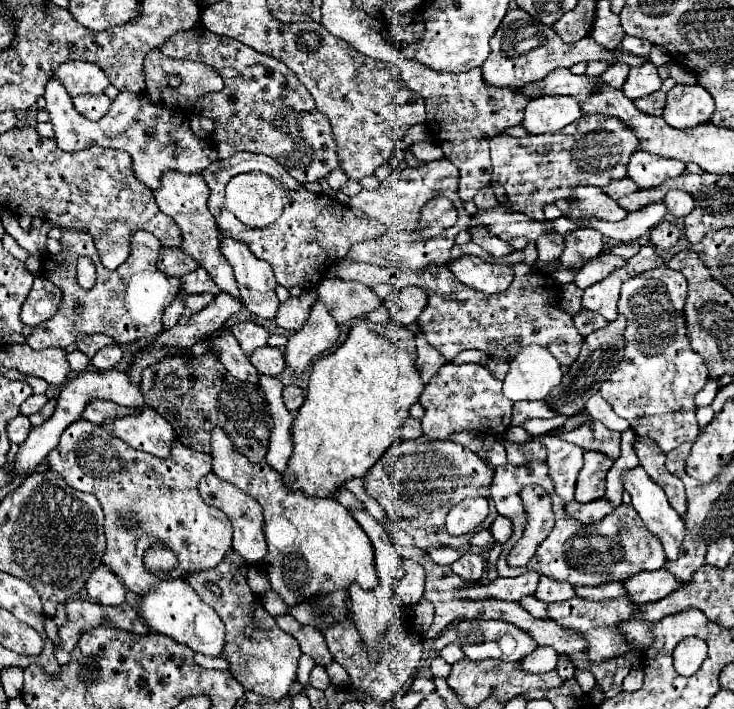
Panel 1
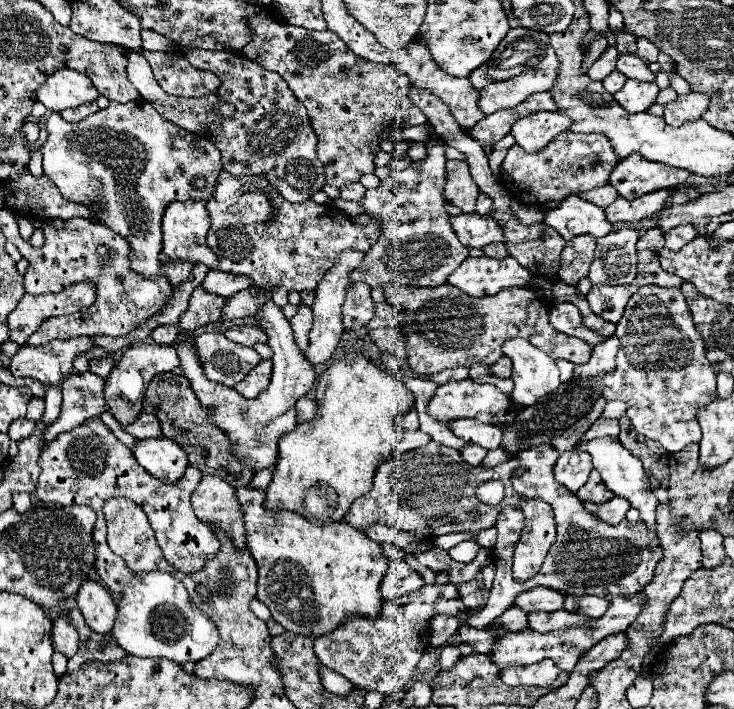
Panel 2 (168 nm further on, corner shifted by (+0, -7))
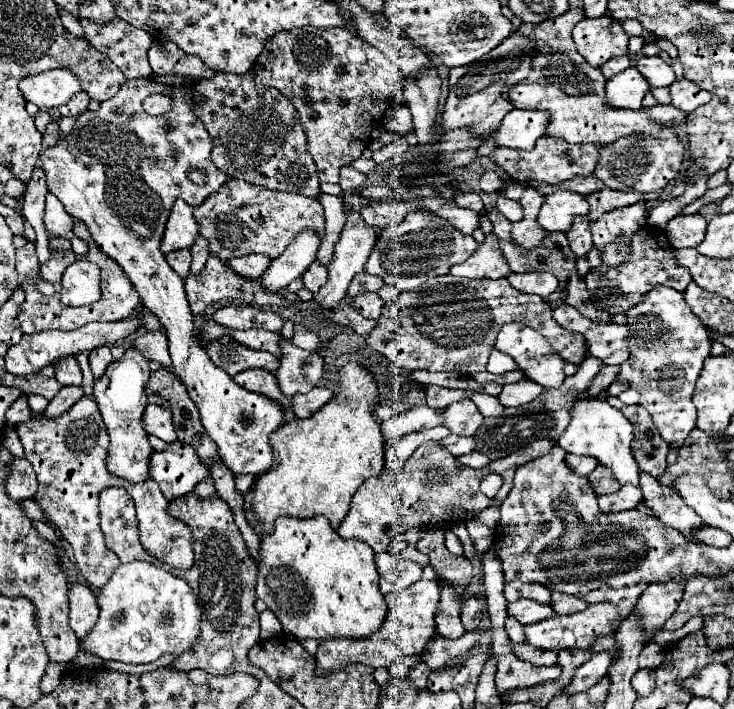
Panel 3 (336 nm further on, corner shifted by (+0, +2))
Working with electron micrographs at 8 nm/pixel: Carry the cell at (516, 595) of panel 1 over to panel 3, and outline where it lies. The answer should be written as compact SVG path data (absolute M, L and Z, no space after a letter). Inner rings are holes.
M418 581L404 591L386 595L388 613L376 633L372 633L366 639L358 639L358 641L356 639L328 639L328 641L320 643L320 647L316 651L316 663L318 663L320 673L334 671L334 669L346 667L350 663L364 663L372 669L390 667L400 657L420 655L424 651L426 643L436 633L434 615L436 615L438 599L440 599L438 581Z

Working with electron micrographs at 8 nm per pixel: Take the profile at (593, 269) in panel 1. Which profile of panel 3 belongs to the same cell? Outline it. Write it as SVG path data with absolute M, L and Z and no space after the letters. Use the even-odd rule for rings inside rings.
M636 203L630 207L614 209L604 213L598 221L592 221L592 237L594 245L602 251L602 259L606 265L620 265L628 259L630 237L646 225L644 203Z

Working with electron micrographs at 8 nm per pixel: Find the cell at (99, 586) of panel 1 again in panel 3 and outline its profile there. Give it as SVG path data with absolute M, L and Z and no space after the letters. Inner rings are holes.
M76 583L68 589L68 621L78 639L82 639L96 625L96 595L86 585Z

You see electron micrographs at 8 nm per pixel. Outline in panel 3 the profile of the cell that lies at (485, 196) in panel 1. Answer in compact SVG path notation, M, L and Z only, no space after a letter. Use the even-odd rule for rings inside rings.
M486 171L480 177L480 189L486 193L498 193L504 187L504 179L496 171Z

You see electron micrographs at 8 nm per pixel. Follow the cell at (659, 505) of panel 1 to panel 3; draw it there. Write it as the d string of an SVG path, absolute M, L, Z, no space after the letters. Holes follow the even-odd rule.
M582 391L576 395L570 415L572 415L572 421L566 427L566 431L560 435L558 445L566 453L596 457L602 465L612 469L620 485L626 485L626 483L638 485L638 463L634 461L634 455L630 451L630 443L634 437L632 423L618 409L610 407L606 401L598 397L590 397L588 391Z

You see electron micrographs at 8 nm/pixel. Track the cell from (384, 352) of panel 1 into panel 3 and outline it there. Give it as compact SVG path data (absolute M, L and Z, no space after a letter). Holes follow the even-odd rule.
M348 363L340 371L340 389L336 397L330 403L326 403L320 409L320 413L314 413L308 419L296 419L292 423L286 423L280 429L276 429L276 433L272 433L270 445L274 451L274 463L272 469L268 469L268 473L256 477L250 489L252 509L246 511L246 521L256 531L256 535L270 535L274 529L274 521L284 515L298 519L324 515L330 521L332 529L340 527L342 519L350 509L352 495L366 479L376 477L384 465L384 449L382 449L384 441L378 417L372 411L376 405L378 405L378 387L374 383L372 373L368 373L358 363Z

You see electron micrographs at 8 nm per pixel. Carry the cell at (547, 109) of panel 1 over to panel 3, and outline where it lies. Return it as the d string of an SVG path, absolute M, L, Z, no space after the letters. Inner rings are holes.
M512 109L500 123L500 127L490 135L498 147L530 151L546 133L548 113L546 111L520 111Z

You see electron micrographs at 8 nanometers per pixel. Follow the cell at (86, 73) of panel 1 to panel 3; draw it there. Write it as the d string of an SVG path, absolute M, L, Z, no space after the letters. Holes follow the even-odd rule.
M52 69L18 81L24 101L38 105L40 109L60 107L70 97L80 93L80 81L68 69Z

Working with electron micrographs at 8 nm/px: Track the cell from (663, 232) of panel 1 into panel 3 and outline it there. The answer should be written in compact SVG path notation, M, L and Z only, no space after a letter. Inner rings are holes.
M700 213L674 217L666 225L666 237L674 249L700 245L704 239L704 233L706 233L706 219Z

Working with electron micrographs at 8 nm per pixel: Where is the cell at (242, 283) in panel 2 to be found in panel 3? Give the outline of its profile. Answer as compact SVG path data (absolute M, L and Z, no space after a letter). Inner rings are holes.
M246 255L246 257L240 257L240 259L230 259L228 265L242 277L248 277L248 279L258 279L260 273L264 273L264 269L268 269L268 265L272 263L270 257L264 257L264 255Z

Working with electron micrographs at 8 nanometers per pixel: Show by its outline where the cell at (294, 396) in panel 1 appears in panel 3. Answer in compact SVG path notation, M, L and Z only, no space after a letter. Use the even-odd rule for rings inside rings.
M314 387L312 391L308 391L304 395L294 395L292 397L292 409L294 409L298 419L308 419L318 409L322 409L322 405L326 405L332 397L334 397L334 393L330 389Z

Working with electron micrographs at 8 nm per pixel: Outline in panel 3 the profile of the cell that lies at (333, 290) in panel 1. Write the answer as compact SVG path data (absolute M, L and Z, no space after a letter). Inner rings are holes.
M362 271L362 273L358 273L358 275L352 279L352 283L350 283L350 287L348 287L348 295L350 295L350 297L356 297L358 293L378 291L382 285L384 285L384 281L382 281L380 277L374 277L374 275Z

